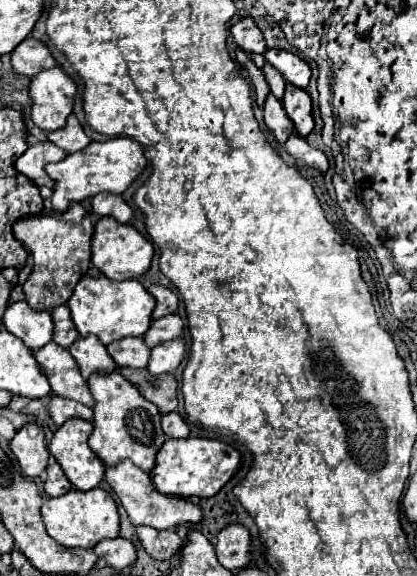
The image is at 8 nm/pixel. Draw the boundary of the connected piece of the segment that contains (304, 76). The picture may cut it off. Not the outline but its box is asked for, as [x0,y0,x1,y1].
[264,50,310,88]

